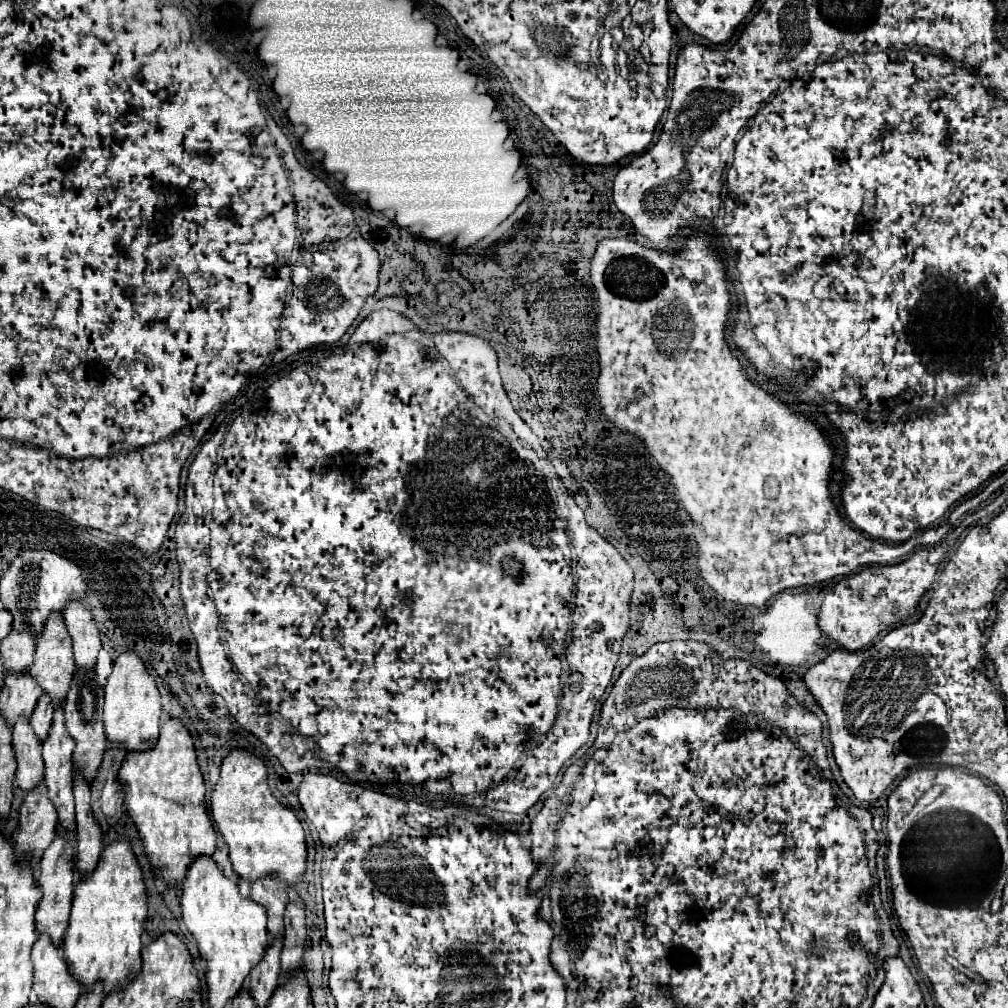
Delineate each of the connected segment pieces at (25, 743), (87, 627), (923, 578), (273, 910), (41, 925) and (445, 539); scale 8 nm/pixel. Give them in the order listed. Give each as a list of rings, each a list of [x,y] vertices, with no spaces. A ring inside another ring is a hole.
[[[17,721],[13,727],[13,751],[17,759],[15,783],[21,791],[33,791],[41,785],[43,779],[43,759],[41,759],[41,743],[33,737],[33,727],[29,721]]]
[[[77,601],[77,605],[69,605],[69,609],[65,609],[63,617],[65,617],[69,637],[73,641],[75,667],[85,671],[93,669],[97,665],[101,641],[91,611],[81,601]]]
[[[917,551],[897,565],[873,565],[843,577],[827,595],[819,613],[819,627],[847,651],[867,647],[881,631],[909,619],[919,599],[935,583],[937,567],[929,565],[928,551]]]
[[[265,877],[265,881],[257,881],[251,885],[251,899],[259,905],[263,905],[267,909],[267,929],[273,941],[283,937],[283,911],[287,905],[287,885],[281,885],[281,881],[277,881],[277,877]]]
[[[55,833],[53,845],[49,845],[49,849],[45,849],[45,853],[43,853],[41,861],[39,861],[37,885],[41,887],[43,897],[37,903],[35,929],[37,929],[37,933],[47,935],[53,945],[61,945],[63,933],[65,933],[65,929],[69,925],[69,913],[71,913],[71,901],[73,901],[73,889],[75,889],[75,871],[73,871],[75,849],[77,849],[75,839],[61,841],[61,837],[57,837],[57,833]]]
[[[381,309],[381,311],[373,311],[373,313],[371,313],[371,315],[367,315],[367,317],[365,317],[365,319],[363,319],[363,321],[361,321],[361,325],[359,325],[359,327],[357,327],[357,329],[355,329],[355,333],[353,333],[353,339],[351,339],[351,341],[353,341],[353,343],[355,343],[355,345],[359,345],[359,343],[373,343],[373,341],[379,341],[379,339],[381,339],[381,337],[385,337],[385,335],[393,335],[393,337],[389,337],[389,339],[387,339],[387,343],[385,343],[385,345],[383,345],[383,347],[381,347],[381,345],[375,345],[375,347],[369,347],[369,345],[367,345],[367,347],[353,347],[353,349],[349,349],[349,351],[347,351],[347,353],[341,353],[341,355],[333,355],[333,357],[327,357],[327,359],[321,359],[321,361],[319,361],[319,363],[305,363],[305,365],[299,365],[299,367],[297,367],[297,369],[293,369],[293,371],[291,371],[291,373],[285,373],[285,375],[283,375],[283,377],[281,377],[281,379],[279,379],[279,381],[273,381],[273,383],[271,383],[271,385],[269,385],[269,387],[267,387],[267,389],[265,389],[265,391],[263,391],[263,395],[259,395],[259,397],[255,397],[255,399],[249,399],[249,401],[247,401],[247,403],[245,403],[245,405],[243,405],[243,407],[241,407],[241,409],[239,409],[239,411],[237,411],[237,413],[235,413],[235,415],[231,415],[231,417],[229,417],[229,419],[227,419],[227,420],[224,420],[224,421],[223,421],[223,422],[222,422],[222,423],[221,423],[221,424],[220,424],[220,425],[219,425],[219,426],[220,426],[220,427],[219,427],[219,429],[216,429],[216,430],[215,430],[215,431],[214,431],[214,433],[213,433],[213,437],[211,437],[211,439],[209,439],[209,441],[207,441],[207,443],[205,443],[205,445],[203,445],[203,447],[201,447],[201,451],[199,451],[199,453],[197,453],[197,455],[195,455],[195,461],[193,461],[193,463],[191,463],[191,467],[189,467],[189,479],[187,479],[187,485],[185,485],[185,513],[183,513],[183,515],[181,515],[181,517],[179,517],[179,521],[177,521],[177,551],[175,551],[175,553],[177,553],[177,561],[179,561],[179,567],[181,567],[181,583],[179,583],[179,593],[181,593],[181,599],[183,599],[183,605],[185,605],[185,613],[187,613],[187,619],[189,619],[189,627],[191,627],[191,633],[193,633],[193,635],[195,635],[195,639],[197,639],[197,647],[199,647],[199,649],[197,649],[197,655],[199,655],[199,665],[201,665],[201,673],[203,673],[203,679],[205,679],[205,683],[207,683],[207,685],[209,685],[209,687],[211,687],[211,689],[213,689],[213,691],[215,691],[215,693],[217,693],[217,695],[221,695],[221,697],[223,697],[223,699],[225,699],[225,705],[227,705],[227,709],[229,709],[229,713],[231,713],[231,717],[233,717],[233,719],[235,719],[235,721],[237,721],[237,725],[239,725],[239,727],[241,727],[241,729],[245,729],[245,731],[247,731],[247,733],[251,733],[251,735],[255,735],[255,737],[257,737],[257,739],[259,739],[259,741],[263,741],[263,743],[265,743],[265,745],[267,745],[267,749],[269,749],[269,751],[271,751],[271,753],[273,753],[273,755],[275,755],[275,757],[277,757],[277,759],[279,759],[279,763],[281,763],[281,765],[283,765],[283,767],[285,767],[285,769],[287,769],[287,773],[297,773],[297,771],[303,771],[303,769],[311,769],[311,767],[321,767],[321,761],[319,761],[319,759],[317,759],[317,757],[313,757],[313,751],[319,751],[319,757],[321,757],[321,759],[325,759],[325,761],[329,761],[329,763],[331,763],[331,765],[333,765],[333,767],[337,767],[337,769],[341,769],[341,771],[343,771],[343,773],[349,773],[349,771],[357,771],[357,769],[363,769],[363,771],[365,771],[365,773],[367,773],[367,775],[371,775],[371,777],[373,777],[373,779],[375,779],[375,781],[377,781],[377,785],[379,785],[379,787],[383,787],[383,789],[385,789],[385,791],[393,791],[393,795],[397,795],[397,797],[409,797],[409,795],[417,795],[417,797],[423,797],[423,795],[421,795],[421,793],[419,793],[419,791],[421,791],[421,789],[423,789],[423,791],[427,791],[427,793],[429,793],[429,795],[425,795],[425,797],[431,797],[431,795],[439,795],[439,793],[447,793],[447,795],[451,795],[451,793],[455,793],[455,795],[471,795],[471,793],[475,793],[475,791],[477,791],[477,795],[475,795],[475,797],[473,797],[473,803],[475,803],[475,805],[487,805],[487,807],[491,807],[491,809],[499,809],[499,811],[505,811],[505,813],[525,813],[525,811],[527,811],[527,809],[529,809],[529,807],[533,807],[533,805],[535,805],[535,803],[537,803],[537,799],[539,799],[539,797],[541,797],[541,793],[545,793],[545,791],[547,791],[547,789],[549,789],[549,787],[551,787],[551,785],[553,785],[553,783],[555,783],[555,777],[557,777],[557,773],[559,773],[559,769],[561,769],[561,767],[563,767],[563,763],[565,763],[565,761],[567,761],[567,759],[569,759],[569,757],[571,757],[571,755],[573,755],[573,753],[575,753],[575,751],[577,751],[577,749],[579,749],[579,747],[581,747],[581,745],[585,745],[585,741],[587,741],[587,739],[589,739],[589,725],[591,725],[591,717],[593,717],[593,711],[595,711],[595,710],[596,710],[596,709],[597,709],[597,705],[601,705],[601,699],[603,699],[603,695],[605,695],[605,689],[607,689],[607,685],[609,685],[609,683],[611,683],[611,677],[613,677],[613,669],[615,669],[615,663],[617,663],[617,657],[619,657],[619,649],[621,649],[621,641],[623,641],[623,637],[625,637],[625,633],[627,633],[627,627],[629,627],[629,597],[631,597],[631,591],[633,591],[633,571],[631,571],[631,567],[629,567],[629,565],[627,565],[627,561],[625,561],[625,559],[623,559],[623,557],[621,557],[621,555],[619,555],[619,551],[617,551],[617,549],[615,549],[615,547],[613,547],[613,545],[611,545],[611,543],[607,543],[607,541],[605,541],[605,539],[603,539],[603,537],[601,537],[601,535],[599,535],[599,533],[597,533],[597,531],[595,531],[595,529],[593,529],[593,527],[589,527],[589,525],[587,525],[587,521],[585,521],[585,517],[583,517],[583,511],[581,511],[581,509],[579,509],[579,507],[577,507],[577,504],[576,504],[576,503],[575,503],[575,501],[574,501],[574,499],[573,499],[573,497],[571,497],[571,495],[569,495],[569,493],[568,493],[568,492],[567,492],[567,489],[566,489],[566,488],[565,488],[565,485],[563,485],[563,483],[561,483],[561,479],[559,479],[559,475],[557,475],[557,473],[555,473],[555,467],[553,467],[553,465],[551,465],[551,461],[549,461],[549,459],[547,459],[547,457],[546,457],[546,453],[545,453],[545,451],[544,451],[544,449],[543,449],[543,448],[542,448],[542,447],[541,447],[541,445],[540,445],[540,443],[539,443],[539,441],[537,441],[537,437],[535,437],[535,435],[533,435],[533,433],[531,433],[531,429],[529,429],[529,427],[527,427],[527,425],[525,425],[525,421],[523,421],[523,419],[521,419],[521,417],[519,417],[519,415],[515,415],[515,411],[513,411],[513,405],[511,405],[511,401],[509,401],[509,397],[507,397],[507,393],[505,393],[505,389],[503,389],[503,385],[501,385],[501,375],[499,375],[499,369],[497,369],[497,353],[495,353],[495,349],[493,349],[493,347],[491,347],[491,345],[489,345],[489,343],[487,343],[487,341],[483,341],[483,339],[481,339],[481,337],[473,337],[473,335],[467,335],[467,333],[441,333],[441,335],[432,335],[432,334],[431,334],[431,333],[427,333],[427,332],[424,332],[424,331],[419,331],[419,329],[417,329],[417,327],[415,327],[415,325],[413,325],[413,323],[411,323],[411,321],[409,321],[409,319],[403,319],[403,315],[399,315],[399,313],[395,313],[395,311],[389,311],[389,309]],[[337,469],[377,469],[377,473],[337,473]],[[211,507],[213,507],[213,509],[212,509],[212,511],[211,511],[211,551],[209,551],[209,509],[211,509]],[[290,730],[293,730],[293,731],[294,731],[294,733],[295,733],[295,732],[296,732],[296,731],[297,731],[297,733],[301,733],[301,735],[303,735],[303,737],[307,737],[307,739],[309,739],[309,741],[313,741],[313,751],[311,751],[311,749],[309,749],[309,745],[305,745],[305,739],[303,739],[303,737],[293,737],[293,741],[291,741],[291,745],[289,745],[289,747],[283,747],[283,745],[281,745],[281,739],[283,739],[283,735],[285,735],[285,733],[287,733],[287,731],[290,731]]]

